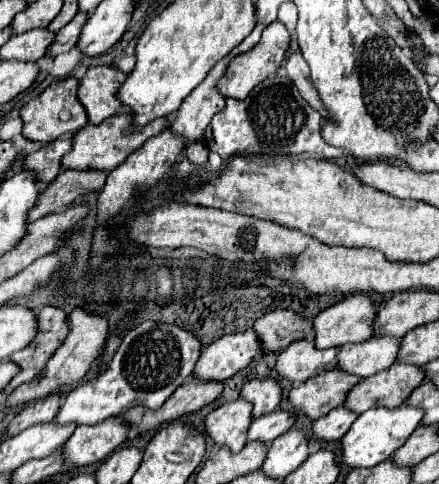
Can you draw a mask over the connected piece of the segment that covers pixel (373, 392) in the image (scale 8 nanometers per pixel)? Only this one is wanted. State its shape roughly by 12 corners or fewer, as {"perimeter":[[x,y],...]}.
{"perimeter":[[395,362],[355,384],[355,414],[397,408],[421,382],[419,366]]}

